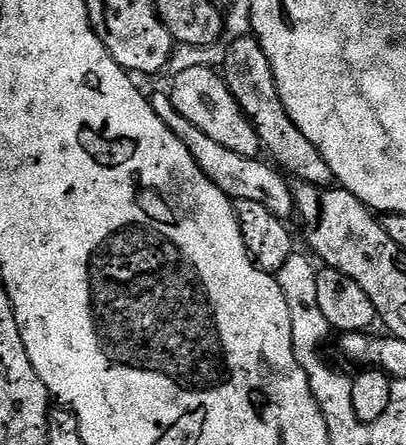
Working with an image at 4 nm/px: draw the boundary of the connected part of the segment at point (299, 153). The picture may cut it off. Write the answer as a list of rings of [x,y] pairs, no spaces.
[[[254,35],[239,36],[227,48],[223,56],[221,75],[227,81],[229,90],[235,101],[246,114],[247,121],[257,130],[262,151],[292,181],[301,184],[312,184],[318,188],[329,188],[336,183],[333,170],[329,170],[329,162],[321,158],[321,150],[297,130],[297,122],[289,118],[289,110],[285,110],[285,102],[281,102],[281,94],[277,90],[277,78],[273,74],[273,66],[269,66],[269,58],[265,58],[265,50],[261,50],[258,39]]]

